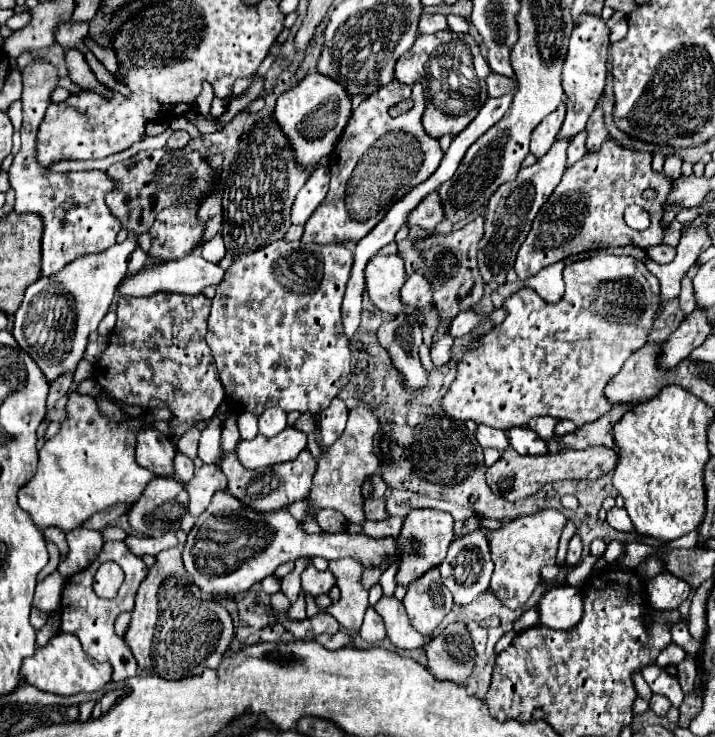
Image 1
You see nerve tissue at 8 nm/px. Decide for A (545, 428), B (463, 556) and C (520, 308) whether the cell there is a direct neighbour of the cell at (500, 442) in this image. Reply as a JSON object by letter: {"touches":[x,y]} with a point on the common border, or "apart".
{"A":"apart","B":"apart","C":{"touches":[493,427]}}

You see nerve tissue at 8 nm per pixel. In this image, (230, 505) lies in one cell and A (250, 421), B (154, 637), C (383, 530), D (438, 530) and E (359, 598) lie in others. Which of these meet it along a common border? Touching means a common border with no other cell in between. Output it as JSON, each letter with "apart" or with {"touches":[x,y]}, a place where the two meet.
{"A":"apart","B":{"touches":[188,572]},"C":{"touches":[377,538]},"D":{"touches":[397,548]},"E":{"touches":[349,557]}}

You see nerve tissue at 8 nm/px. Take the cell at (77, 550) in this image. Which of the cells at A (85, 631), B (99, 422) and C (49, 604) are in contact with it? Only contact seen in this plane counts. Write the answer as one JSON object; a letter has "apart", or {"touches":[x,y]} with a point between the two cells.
{"A":{"touches":[88,564]},"B":{"touches":[73,529]},"C":{"touches":[60,574]}}

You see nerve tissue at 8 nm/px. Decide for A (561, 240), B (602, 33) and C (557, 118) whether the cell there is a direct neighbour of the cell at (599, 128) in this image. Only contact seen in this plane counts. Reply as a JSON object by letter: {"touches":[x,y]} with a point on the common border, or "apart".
{"A":{"touches":[599,145]},"B":{"touches":[589,117]},"C":"apart"}

